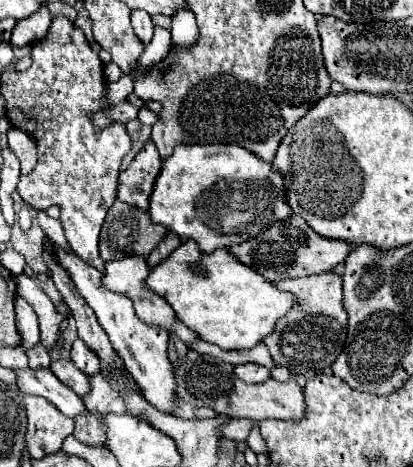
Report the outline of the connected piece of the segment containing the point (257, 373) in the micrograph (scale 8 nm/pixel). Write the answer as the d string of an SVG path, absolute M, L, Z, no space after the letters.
M256 363L238 365L236 367L236 375L242 381L248 381L248 383L262 383L262 381L270 379L270 371L266 367L262 367L262 365L256 365Z

